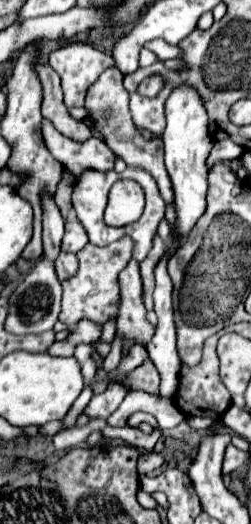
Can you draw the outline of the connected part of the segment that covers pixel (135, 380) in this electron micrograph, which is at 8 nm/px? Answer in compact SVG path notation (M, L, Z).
M145 360L141 366L137 366L135 370L127 372L119 384L125 386L127 390L143 390L143 392L159 396L157 368L151 366L151 360Z

